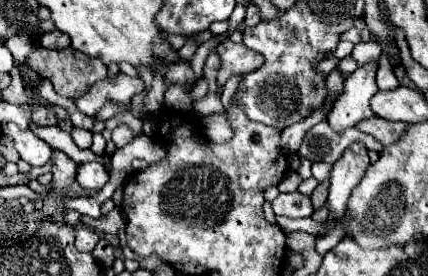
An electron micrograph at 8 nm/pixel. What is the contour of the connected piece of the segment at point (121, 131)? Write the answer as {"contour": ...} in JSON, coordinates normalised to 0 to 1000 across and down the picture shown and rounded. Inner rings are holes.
{"contour":[[[283,449],[283,457],[273,457],[273,464],[264,471],[264,514],[269,514],[269,529],[273,529],[273,536],[292,529],[292,522],[297,522],[297,514],[306,514],[306,507],[311,507],[311,478],[301,471],[301,457]]]}

